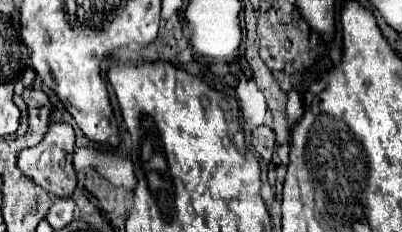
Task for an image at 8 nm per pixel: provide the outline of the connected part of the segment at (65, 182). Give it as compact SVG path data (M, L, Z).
M51 121L41 143L19 151L17 167L23 171L25 177L33 179L33 183L43 187L47 193L51 193L55 197L71 197L77 187L77 177L75 177L75 169L73 169L73 149L75 149L73 127L67 123Z

